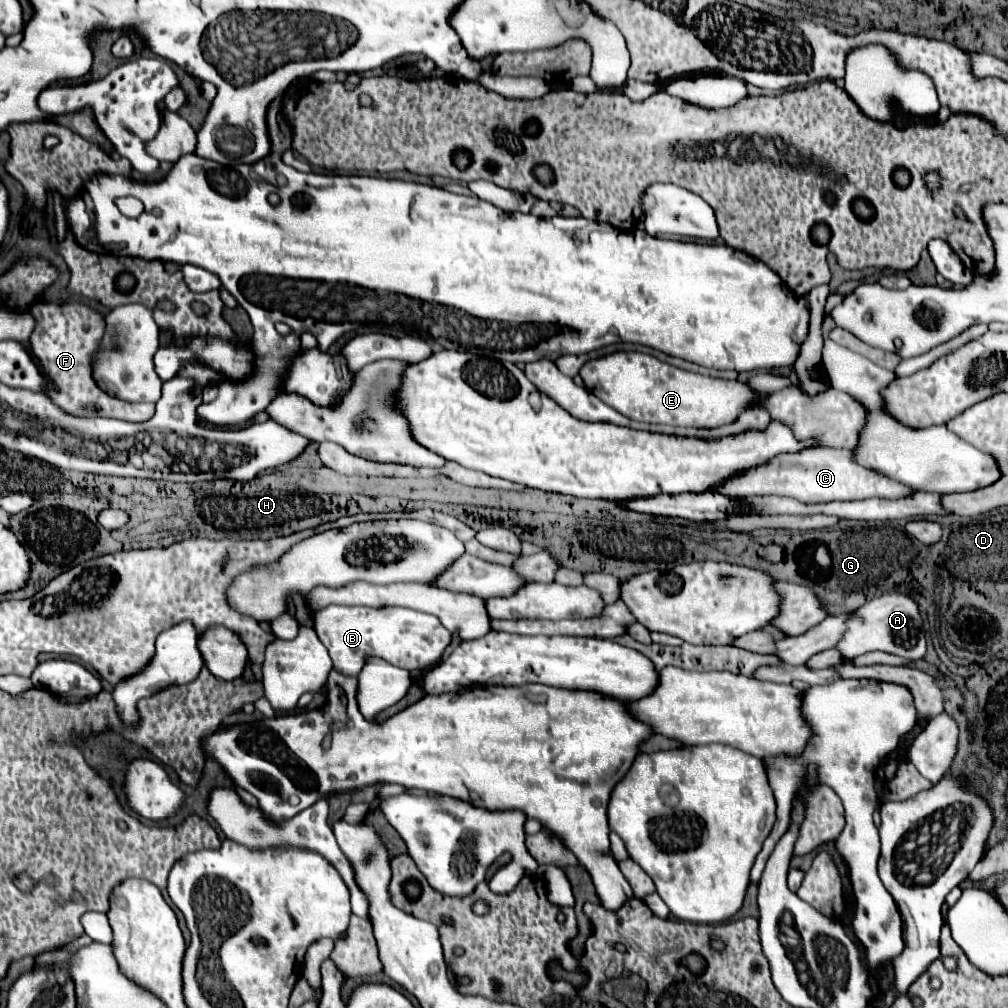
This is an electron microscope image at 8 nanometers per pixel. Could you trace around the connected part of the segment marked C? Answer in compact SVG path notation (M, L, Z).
M810 448L802 450L802 454L782 454L782 458L774 458L766 466L758 470L750 470L750 474L742 474L736 482L730 482L724 494L746 498L746 496L788 496L804 504L826 504L834 500L866 500L866 498L908 498L916 490L886 478L884 474L864 468L854 462L854 452L844 448Z

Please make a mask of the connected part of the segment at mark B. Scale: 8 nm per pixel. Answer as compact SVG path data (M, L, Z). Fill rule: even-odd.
M328 606L314 616L314 630L328 648L334 670L344 676L358 676L366 656L380 656L406 670L426 670L434 666L450 644L450 632L436 616L410 608L366 608L366 606Z

